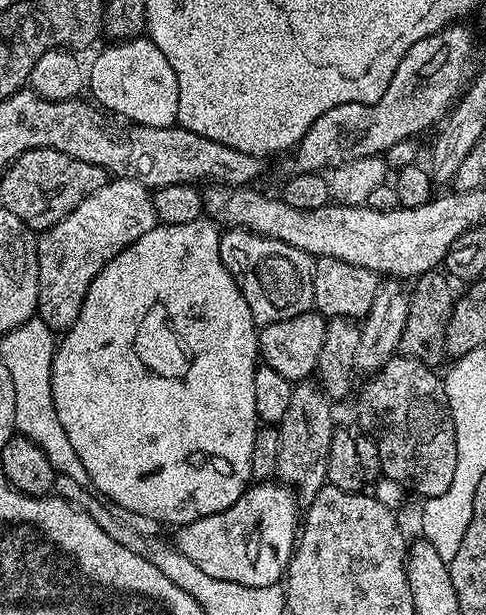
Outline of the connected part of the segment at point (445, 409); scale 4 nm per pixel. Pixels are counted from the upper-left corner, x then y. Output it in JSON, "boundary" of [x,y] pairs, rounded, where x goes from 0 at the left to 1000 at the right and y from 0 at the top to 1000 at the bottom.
{"boundary":[[[811,577],[805,580],[782,602],[776,602],[757,618],[737,642],[737,685],[755,709],[761,709],[778,727],[782,740],[784,771],[819,785],[831,789],[842,797],[856,795],[868,807],[866,810],[897,810],[901,805],[916,803],[926,795],[926,784],[934,779],[936,761],[940,759],[940,714],[934,701],[930,675],[924,668],[922,646],[916,642],[912,615],[899,607],[891,595],[877,593],[864,585],[844,584]]]}

